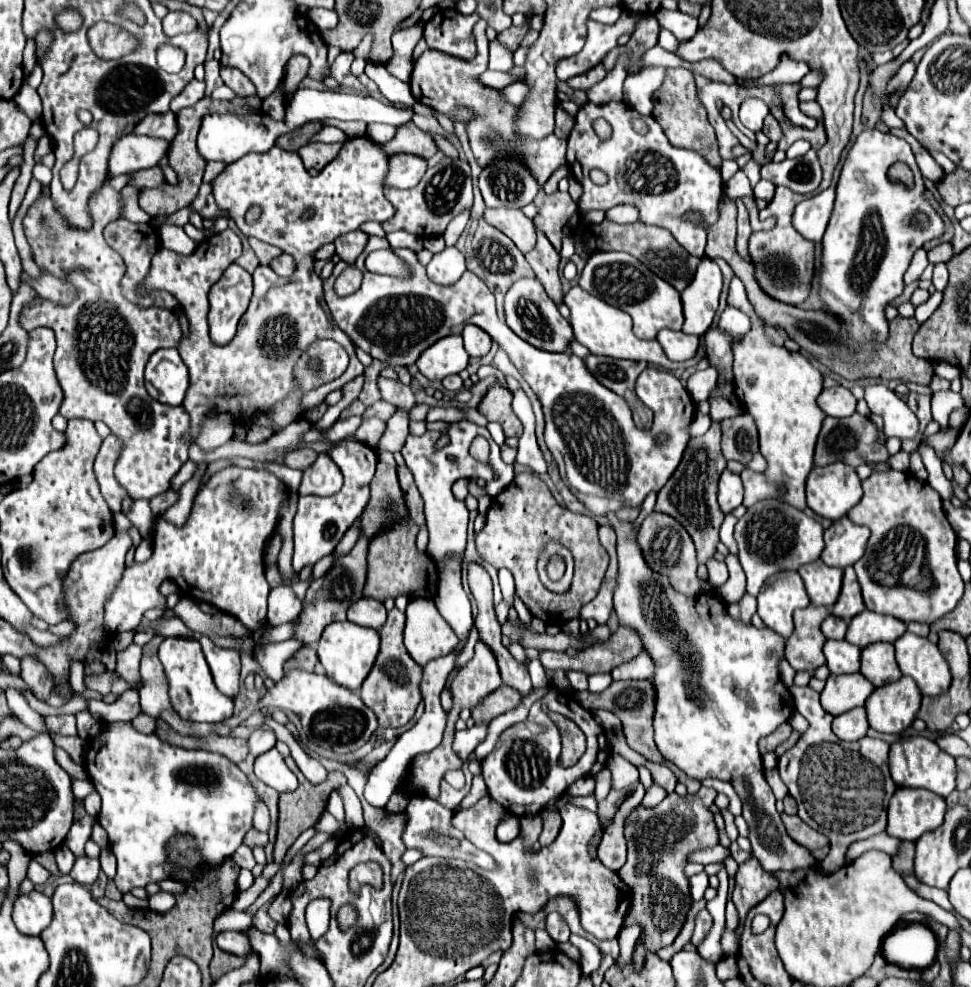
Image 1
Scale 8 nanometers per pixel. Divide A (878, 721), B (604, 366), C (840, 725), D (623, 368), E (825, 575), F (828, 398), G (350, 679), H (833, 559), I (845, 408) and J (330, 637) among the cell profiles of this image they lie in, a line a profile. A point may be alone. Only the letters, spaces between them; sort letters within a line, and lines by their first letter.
A
B D
C
E
F I
G J
H

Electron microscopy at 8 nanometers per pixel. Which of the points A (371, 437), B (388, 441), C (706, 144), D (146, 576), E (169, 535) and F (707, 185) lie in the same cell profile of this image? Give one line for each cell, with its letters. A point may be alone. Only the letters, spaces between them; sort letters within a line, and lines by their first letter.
A
B
C
D E
F

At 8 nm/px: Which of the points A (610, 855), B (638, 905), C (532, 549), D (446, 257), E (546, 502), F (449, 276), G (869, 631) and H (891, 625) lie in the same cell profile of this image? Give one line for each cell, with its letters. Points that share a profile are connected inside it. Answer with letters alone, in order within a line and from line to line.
A
B
C E
D F
G H

